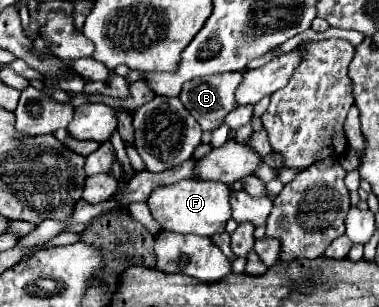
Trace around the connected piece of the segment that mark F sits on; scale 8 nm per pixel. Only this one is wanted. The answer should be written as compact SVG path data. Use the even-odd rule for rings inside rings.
M180 180L170 186L156 186L148 198L148 208L154 220L164 230L172 230L178 234L214 236L224 232L224 226L232 216L228 196L230 188L226 184L206 180Z

